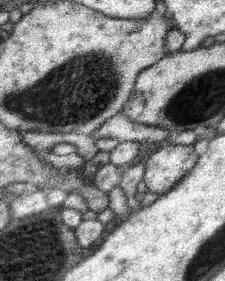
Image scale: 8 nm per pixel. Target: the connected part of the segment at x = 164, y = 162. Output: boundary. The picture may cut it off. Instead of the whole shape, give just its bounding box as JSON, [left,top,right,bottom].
[143,145,197,195]

